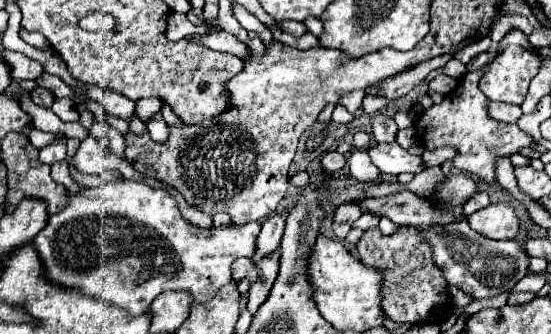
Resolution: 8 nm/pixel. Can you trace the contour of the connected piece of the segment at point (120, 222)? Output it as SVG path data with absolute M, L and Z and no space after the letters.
M122 178L98 188L84 188L76 196L70 194L66 208L48 220L32 246L40 256L44 278L52 284L76 290L84 296L108 300L130 316L140 316L150 308L152 300L166 290L190 292L192 306L212 300L214 292L232 280L232 262L240 256L254 256L258 232L258 222L234 228L198 228L182 218L176 202L164 190L154 190L142 182Z

